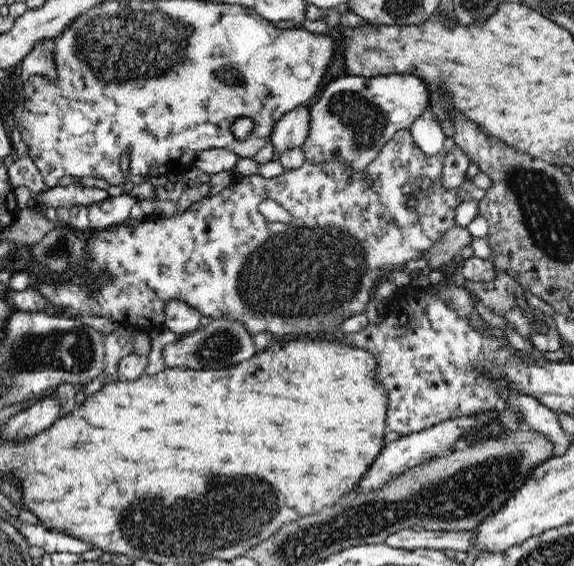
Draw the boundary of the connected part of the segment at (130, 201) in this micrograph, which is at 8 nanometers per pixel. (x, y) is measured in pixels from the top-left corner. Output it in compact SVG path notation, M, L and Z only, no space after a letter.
M126 193L111 196L101 203L91 204L88 206L90 228L98 232L113 225L128 225L132 222L130 213L136 202L134 197Z

